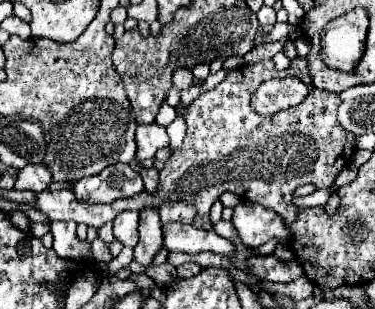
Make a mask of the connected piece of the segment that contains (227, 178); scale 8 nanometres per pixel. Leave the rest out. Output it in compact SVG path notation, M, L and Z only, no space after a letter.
M304 58L292 60L290 68L284 72L278 72L274 62L268 60L252 66L240 66L228 72L228 76L214 90L208 90L196 98L184 114L188 126L184 142L160 170L156 194L140 192L120 202L80 206L80 202L76 202L76 194L72 194L72 188L64 188L54 192L40 192L36 206L46 212L50 220L74 220L78 224L84 222L88 226L100 228L102 224L112 222L116 214L124 210L140 212L148 206L156 206L158 210L164 202L188 202L196 208L192 226L210 230L210 206L224 192L232 192L246 202L256 202L268 210L276 210L288 224L296 222L300 208L292 202L294 190L304 184L314 184L316 188L332 188L338 172L352 160L356 138L338 124L336 110L340 106L340 98L332 92L310 90L308 98L304 98L300 106L276 112L272 118L264 118L252 110L250 98L258 86L264 80L290 76L290 70L296 70L296 78L312 86Z

